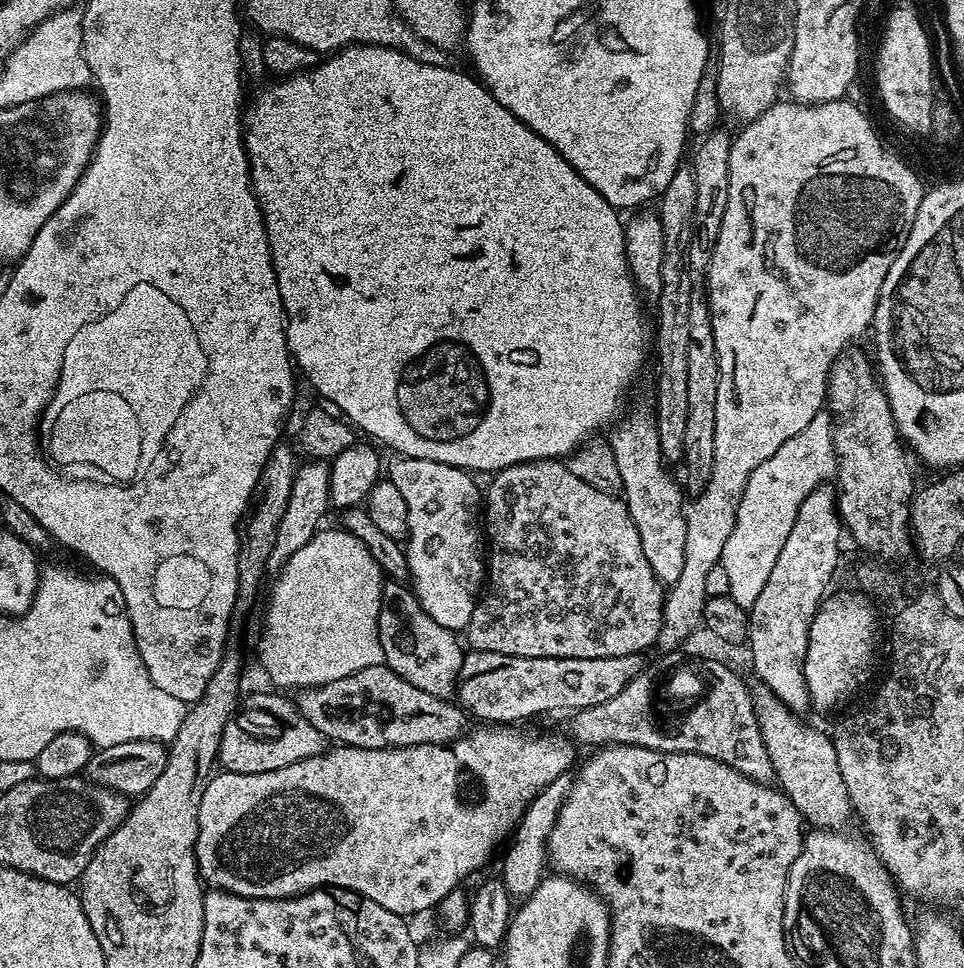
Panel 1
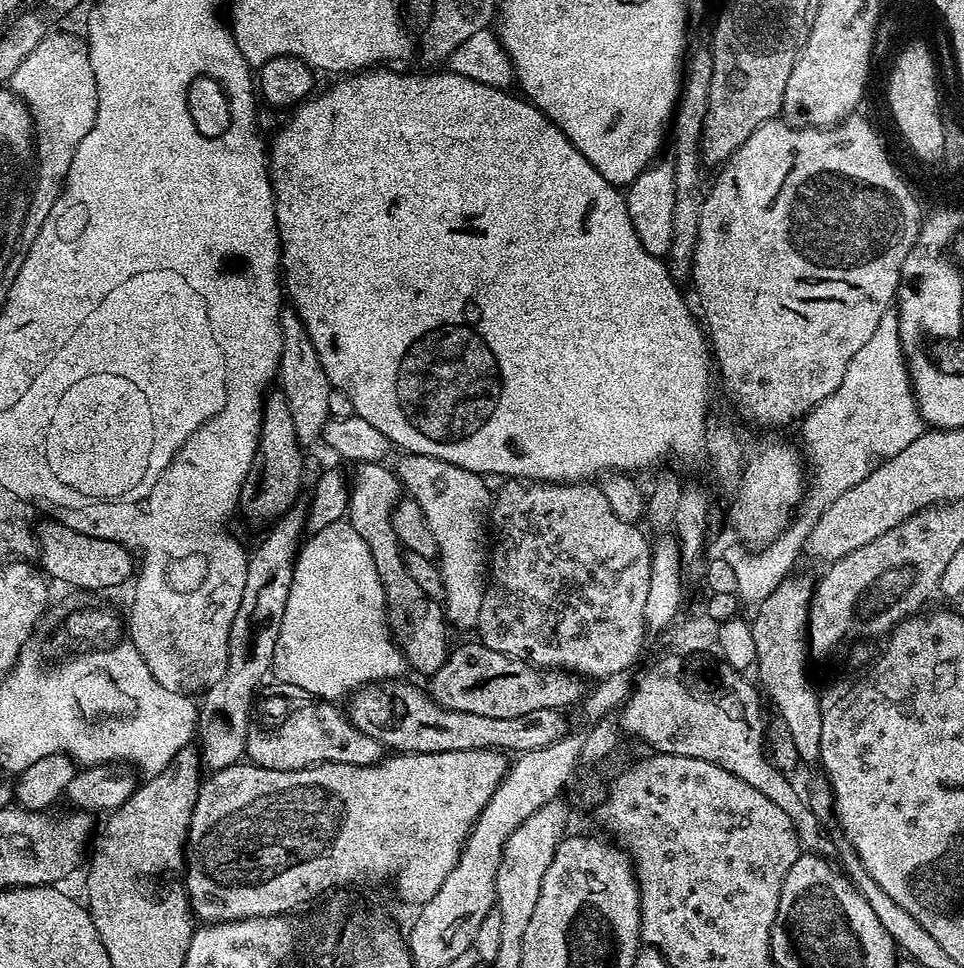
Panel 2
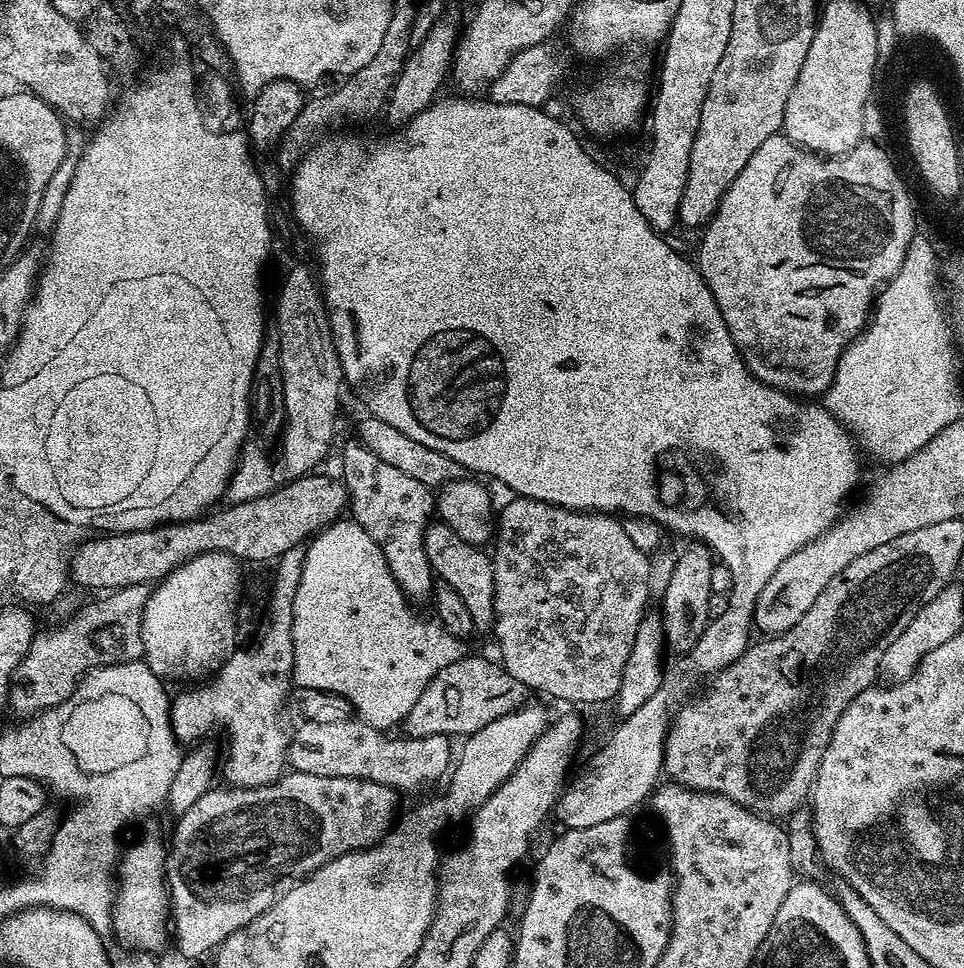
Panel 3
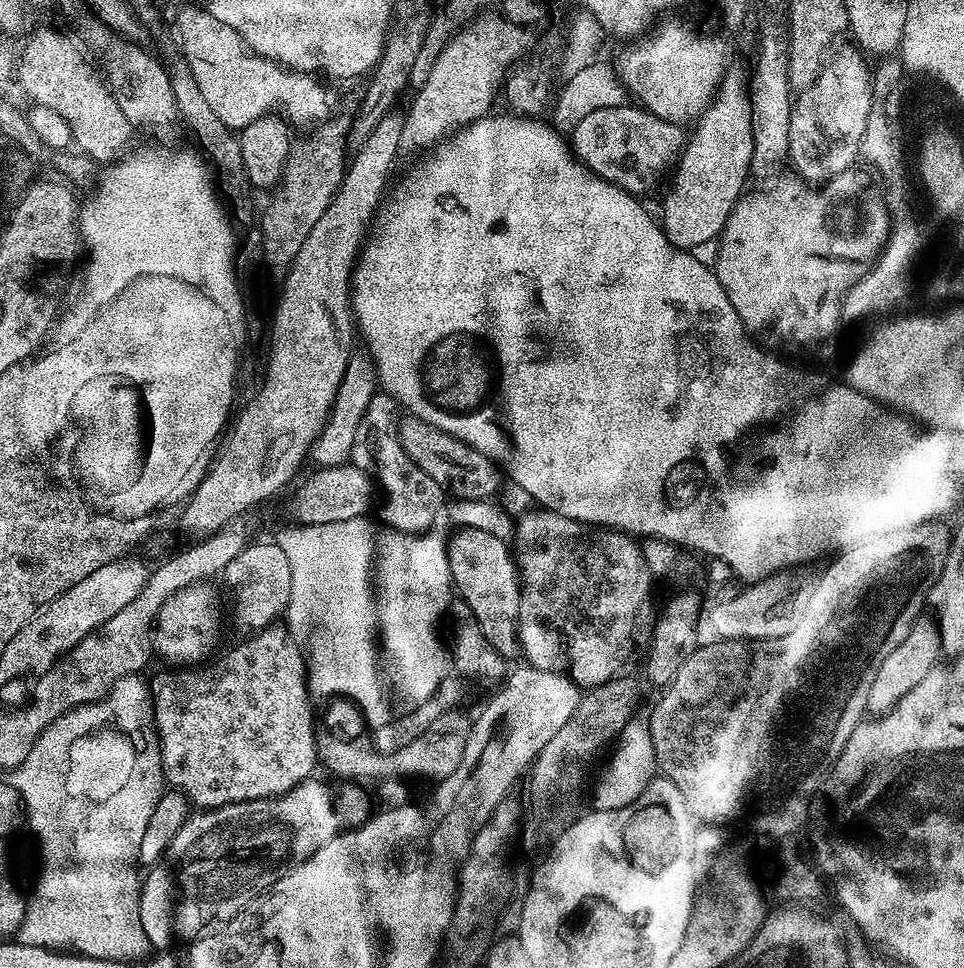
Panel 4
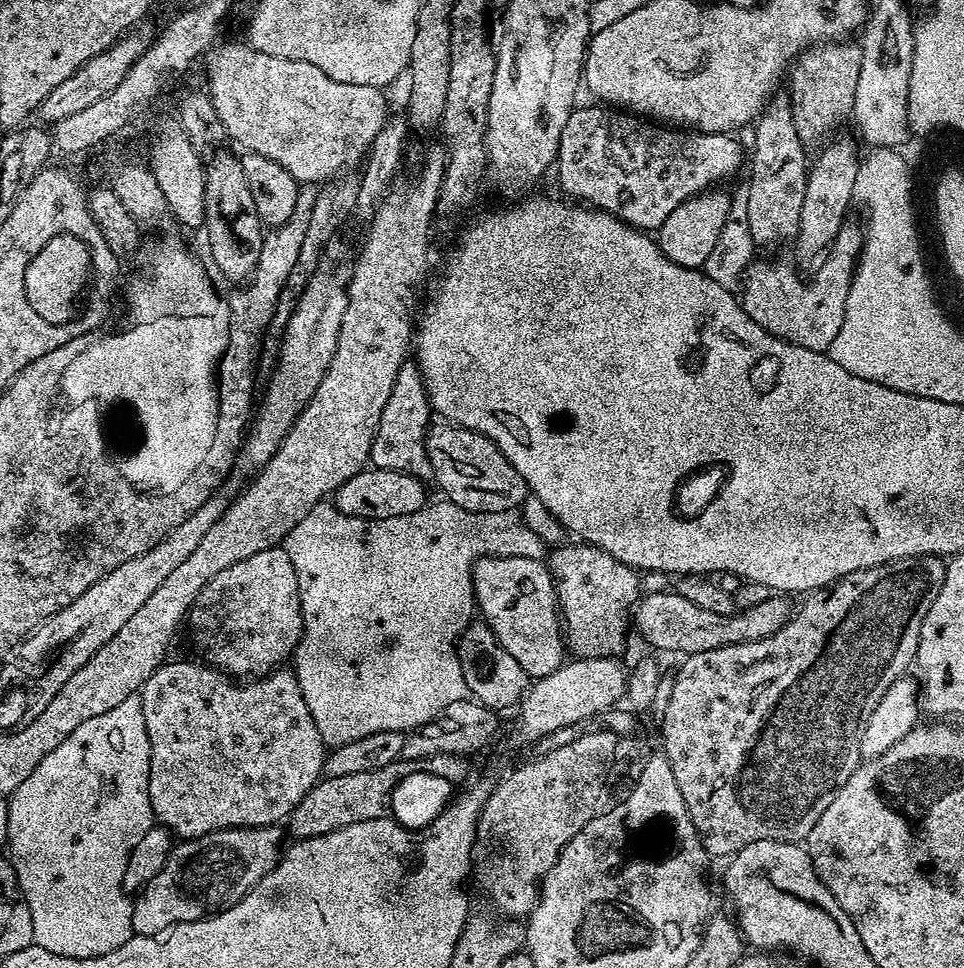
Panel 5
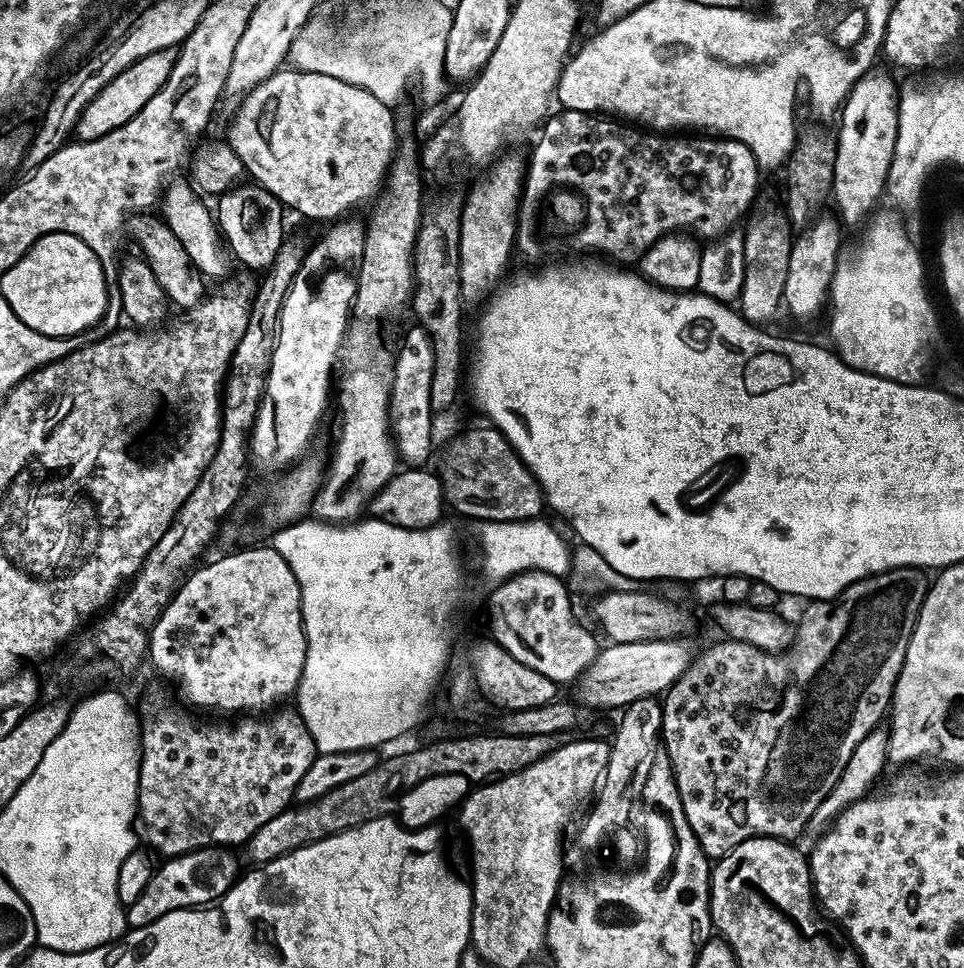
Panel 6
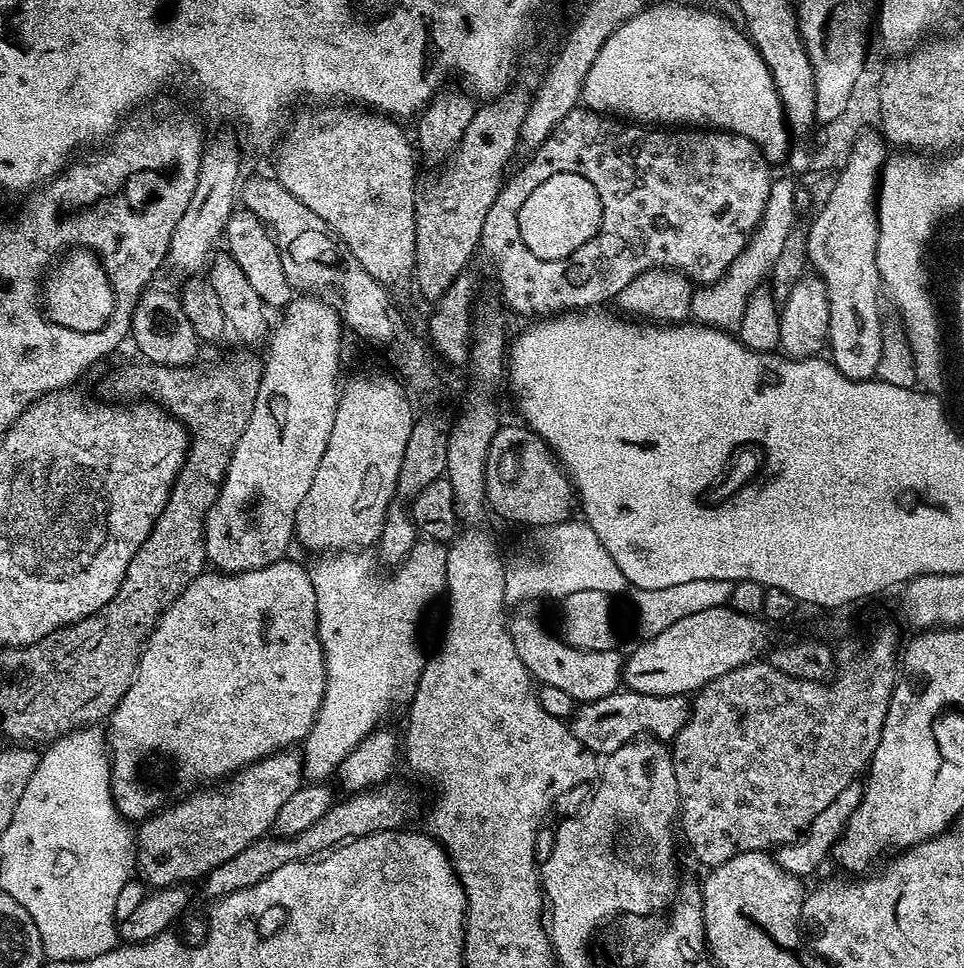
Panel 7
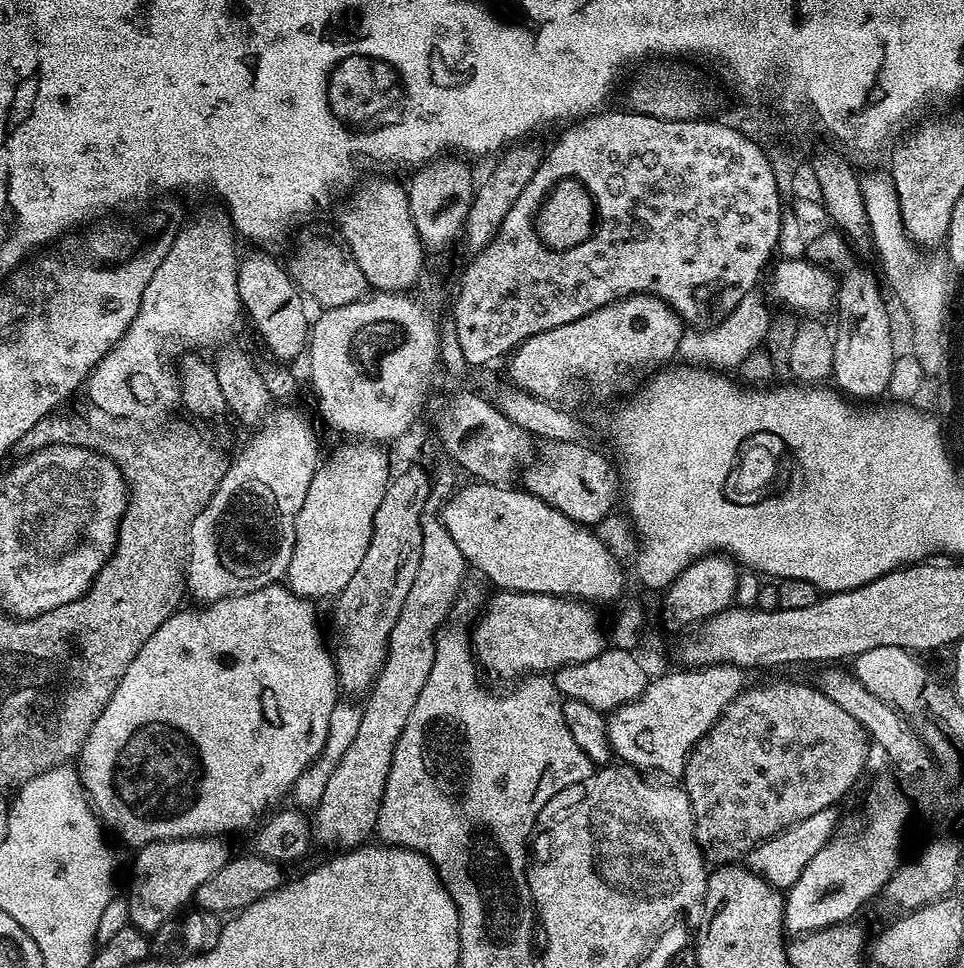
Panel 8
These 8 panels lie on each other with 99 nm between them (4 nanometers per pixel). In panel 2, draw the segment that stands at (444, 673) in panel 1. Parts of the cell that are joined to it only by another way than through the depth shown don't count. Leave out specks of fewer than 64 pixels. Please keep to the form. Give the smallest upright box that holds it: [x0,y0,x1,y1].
[346,463,450,678]

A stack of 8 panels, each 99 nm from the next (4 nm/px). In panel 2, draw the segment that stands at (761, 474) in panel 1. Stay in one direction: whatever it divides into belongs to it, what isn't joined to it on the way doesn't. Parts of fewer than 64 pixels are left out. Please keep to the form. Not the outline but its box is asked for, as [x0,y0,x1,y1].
[726,315,926,606]

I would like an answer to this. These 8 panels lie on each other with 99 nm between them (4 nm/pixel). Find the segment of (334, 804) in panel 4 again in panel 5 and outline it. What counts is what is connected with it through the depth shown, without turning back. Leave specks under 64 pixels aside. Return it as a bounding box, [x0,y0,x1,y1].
[132,825,282,936]

